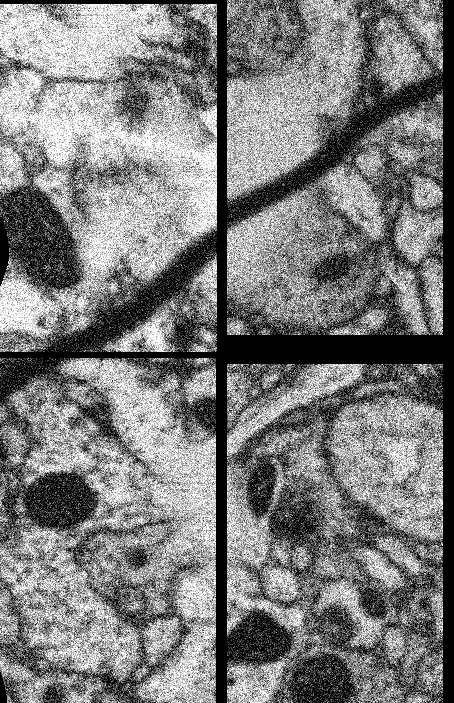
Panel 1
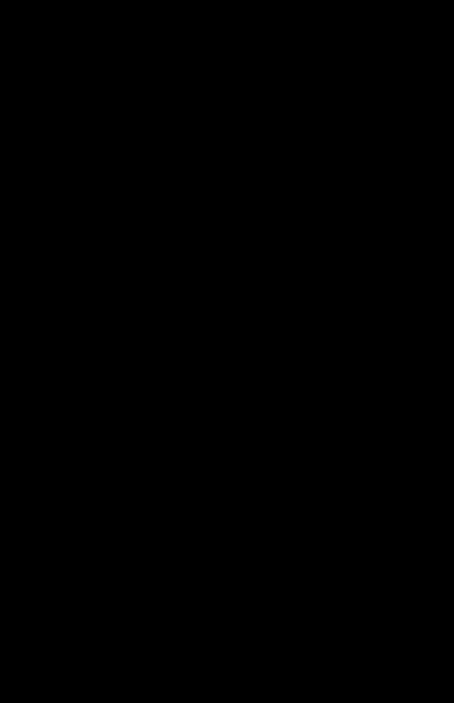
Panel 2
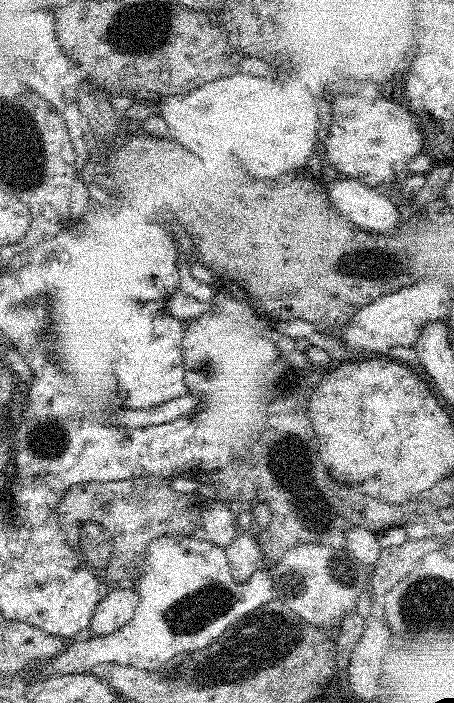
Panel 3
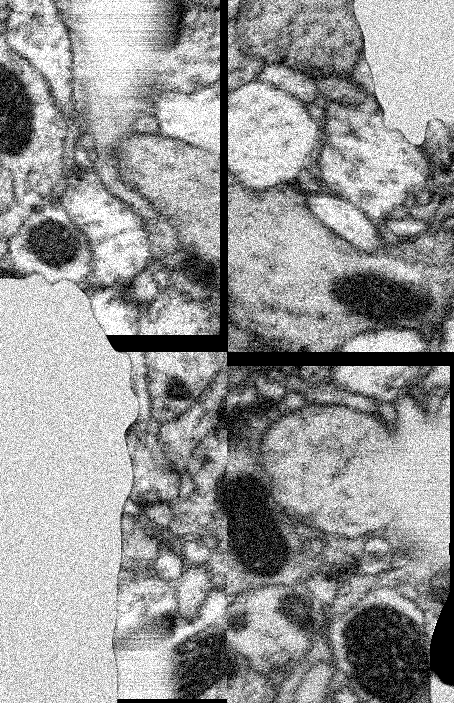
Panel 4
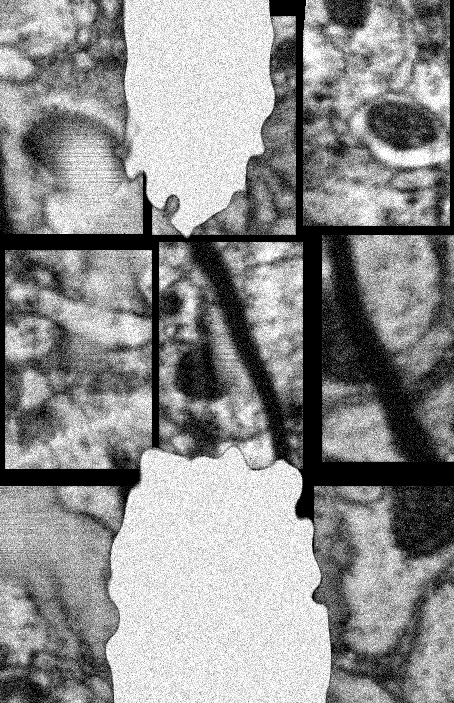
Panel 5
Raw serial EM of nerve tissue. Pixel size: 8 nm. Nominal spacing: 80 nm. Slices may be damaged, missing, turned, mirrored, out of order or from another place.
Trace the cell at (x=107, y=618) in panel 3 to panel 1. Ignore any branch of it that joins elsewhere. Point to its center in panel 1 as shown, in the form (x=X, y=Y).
(x=159, y=637)

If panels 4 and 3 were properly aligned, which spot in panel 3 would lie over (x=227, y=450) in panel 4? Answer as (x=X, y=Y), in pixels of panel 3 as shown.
(x=274, y=403)

